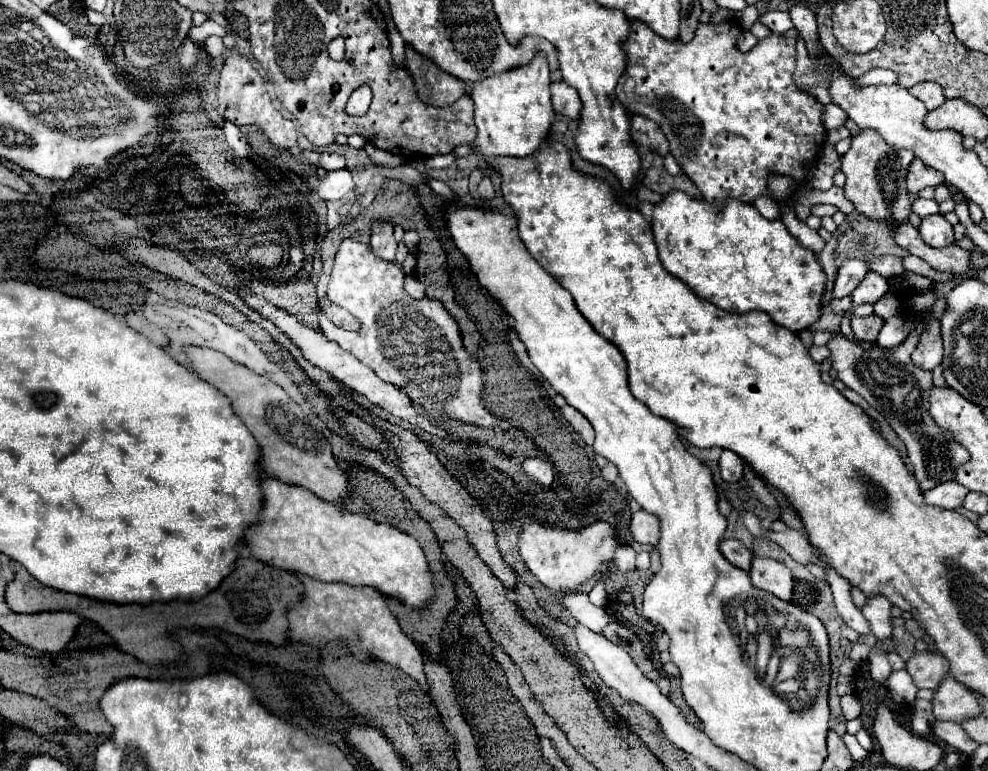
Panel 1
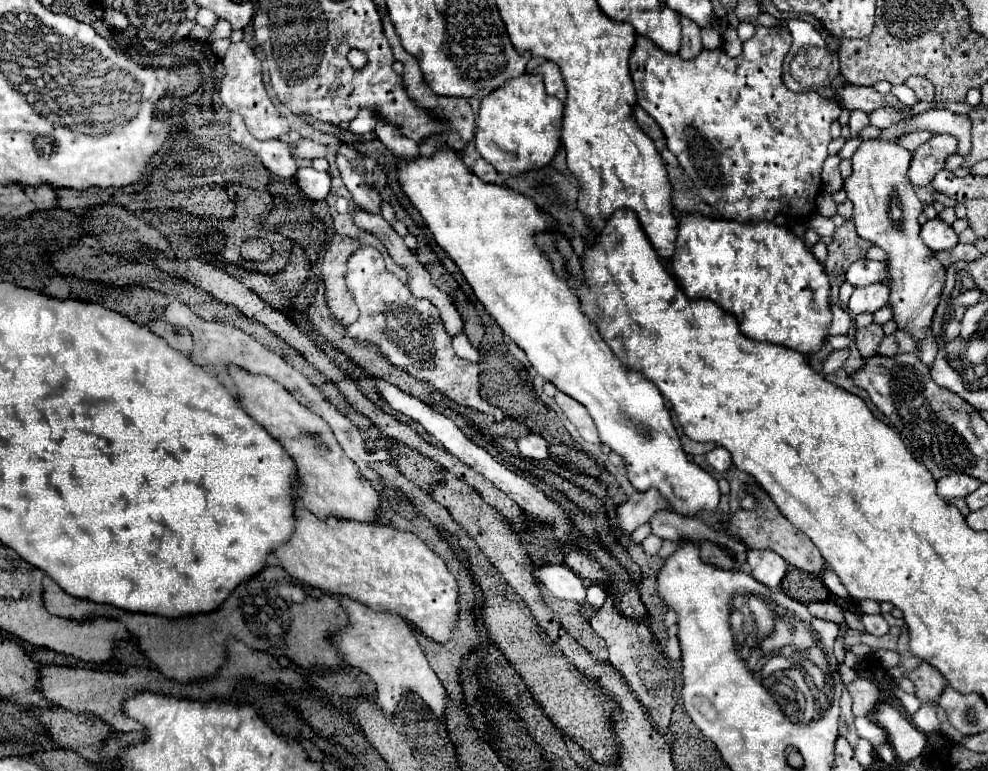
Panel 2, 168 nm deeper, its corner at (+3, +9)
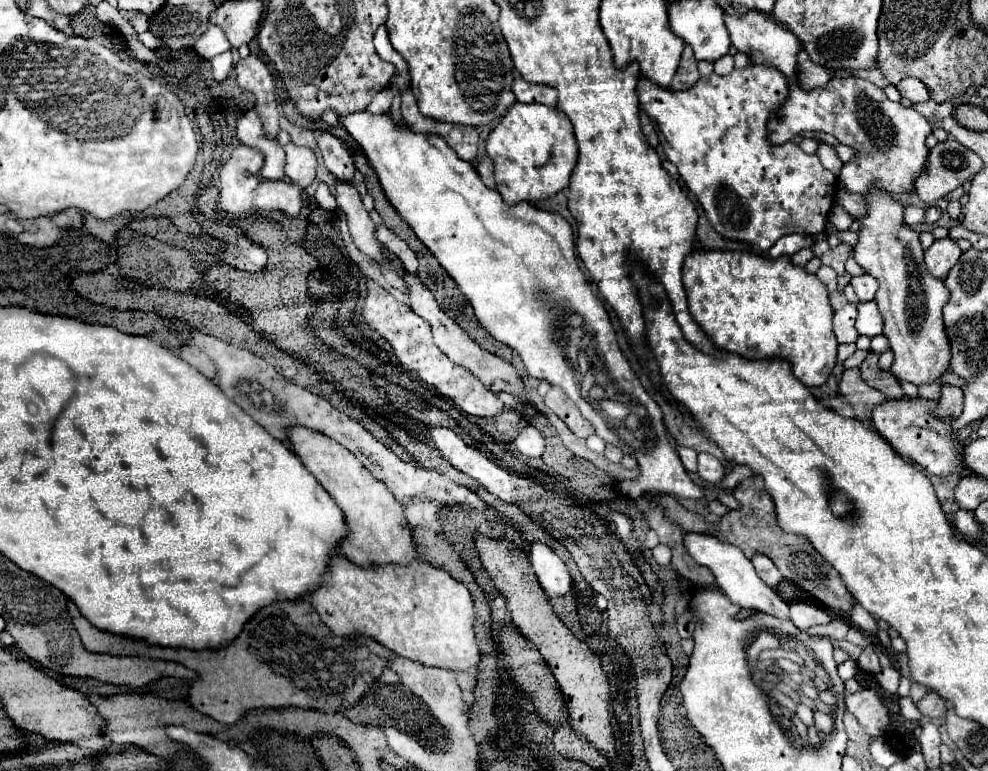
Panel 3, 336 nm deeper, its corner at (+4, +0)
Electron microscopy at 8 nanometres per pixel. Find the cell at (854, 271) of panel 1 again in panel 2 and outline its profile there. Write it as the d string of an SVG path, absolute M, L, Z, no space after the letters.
M858 259L846 271L846 281L852 283L854 287L866 287L866 285L878 283L878 281L882 281L882 277L886 277L886 265L882 261Z

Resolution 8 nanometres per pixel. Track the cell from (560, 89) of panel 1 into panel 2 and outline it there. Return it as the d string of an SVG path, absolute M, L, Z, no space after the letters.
M544 61L542 65L538 65L532 71L532 75L542 75L542 81L544 81L548 95L552 95L560 101L566 101L566 85L564 85L564 79L560 75L558 65L554 65L552 61Z

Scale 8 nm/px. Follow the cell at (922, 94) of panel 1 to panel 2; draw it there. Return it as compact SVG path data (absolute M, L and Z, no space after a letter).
M912 75L912 77L906 79L906 85L916 93L916 97L920 101L934 101L934 87L926 77Z

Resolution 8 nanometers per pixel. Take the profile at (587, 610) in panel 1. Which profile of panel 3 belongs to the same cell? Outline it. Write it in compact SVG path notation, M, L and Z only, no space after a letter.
M533 542L531 544L531 564L535 570L535 576L539 578L539 584L545 592L545 596L565 596L571 590L571 576L565 568L565 564L551 552L547 544Z

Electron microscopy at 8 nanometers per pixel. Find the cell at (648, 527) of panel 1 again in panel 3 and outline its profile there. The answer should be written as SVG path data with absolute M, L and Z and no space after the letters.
M693 532L683 534L683 546L685 546L685 550L689 552L689 556L691 556L697 564L707 566L707 568L715 574L717 586L719 586L719 588L729 596L729 600L731 600L733 604L737 604L737 606L741 606L741 608L757 608L757 610L769 612L769 614L779 616L779 618L789 618L789 604L787 604L787 602L785 602L785 600L783 600L775 590L767 588L767 586L759 580L759 576L757 576L757 572L755 572L755 568L753 568L751 560L749 560L741 550L737 550L737 548L735 548L735 546L731 546L731 544L723 544L723 542L719 542L719 540L717 540L717 538L713 538L713 536L693 534Z

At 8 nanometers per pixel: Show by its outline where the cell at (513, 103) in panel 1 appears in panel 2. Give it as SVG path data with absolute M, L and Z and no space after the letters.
M526 73L510 79L480 103L478 127L474 137L476 149L502 175L518 177L522 173L542 169L558 153L562 111L564 103L544 91L542 79L538 75Z

